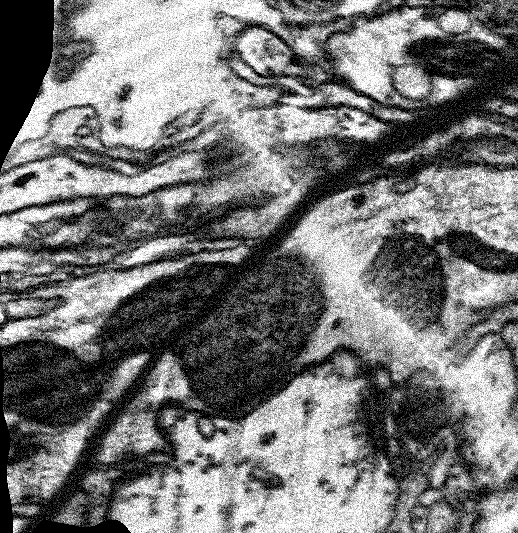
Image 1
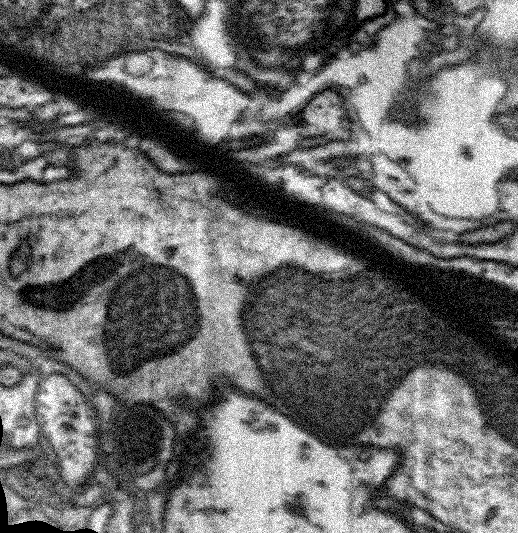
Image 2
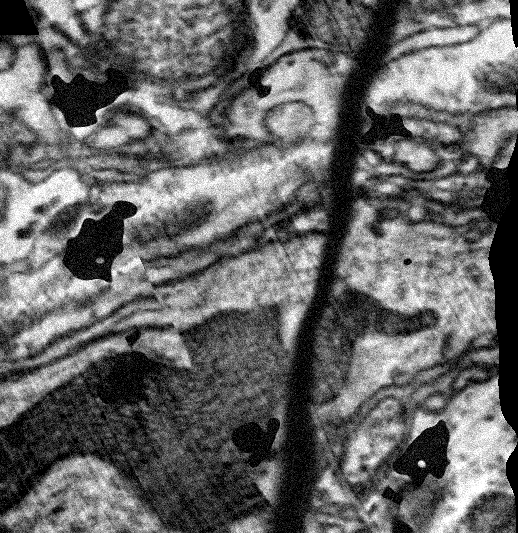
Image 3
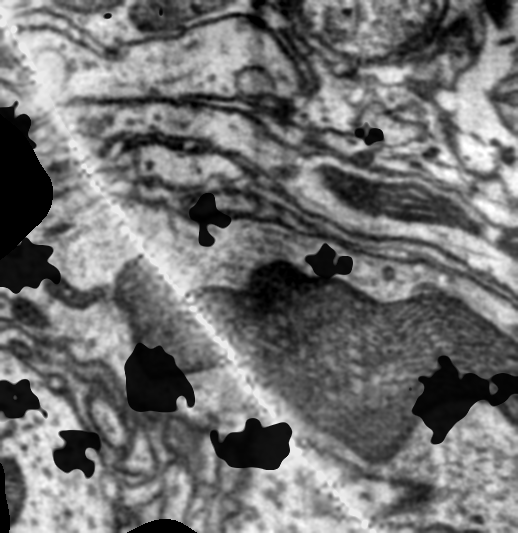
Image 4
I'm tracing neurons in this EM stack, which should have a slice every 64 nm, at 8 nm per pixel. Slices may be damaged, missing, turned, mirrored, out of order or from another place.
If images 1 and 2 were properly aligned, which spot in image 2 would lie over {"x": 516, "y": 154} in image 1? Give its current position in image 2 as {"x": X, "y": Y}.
{"x": 60, "y": 167}

